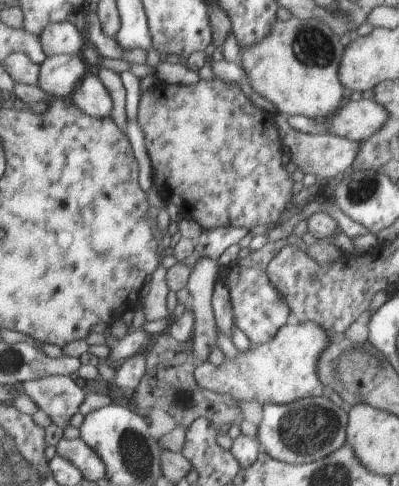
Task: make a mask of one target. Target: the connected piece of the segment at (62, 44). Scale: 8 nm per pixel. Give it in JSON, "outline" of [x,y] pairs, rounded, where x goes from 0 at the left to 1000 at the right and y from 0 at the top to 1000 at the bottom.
{"outline":[[[168,41],[128,47],[98,76],[108,107],[118,115],[188,115],[208,101],[208,72]]]}

